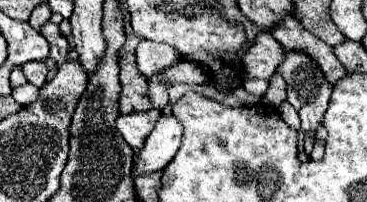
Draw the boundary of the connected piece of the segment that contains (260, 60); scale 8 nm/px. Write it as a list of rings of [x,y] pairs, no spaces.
[[[260,32],[256,36],[256,42],[252,44],[252,50],[244,54],[242,64],[244,64],[244,76],[246,78],[266,78],[274,74],[274,70],[280,66],[284,60],[284,46],[272,38],[270,32]]]

